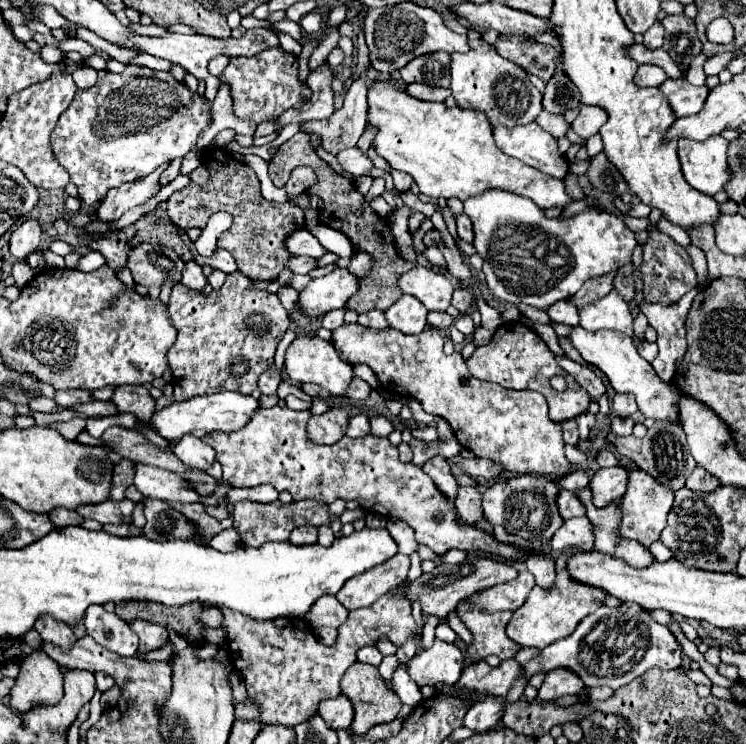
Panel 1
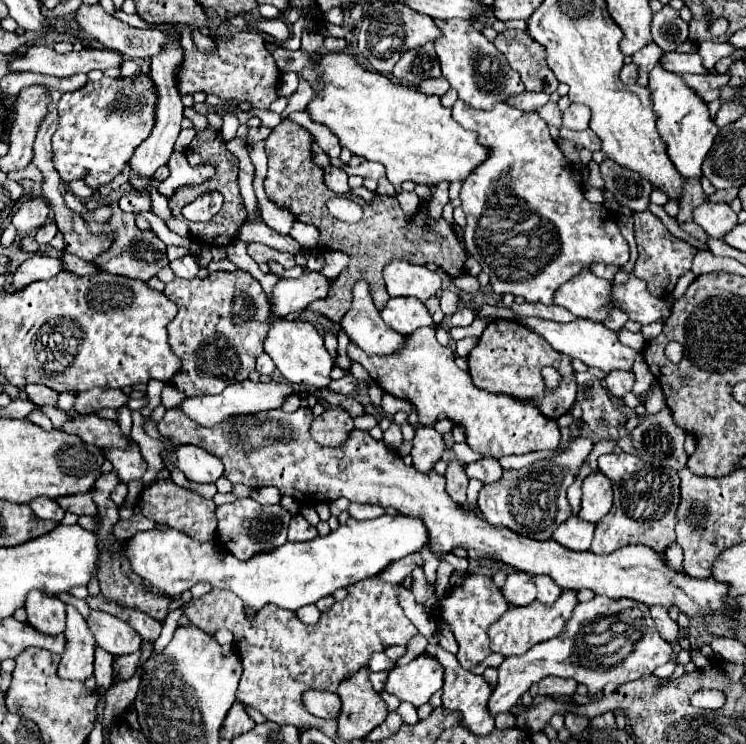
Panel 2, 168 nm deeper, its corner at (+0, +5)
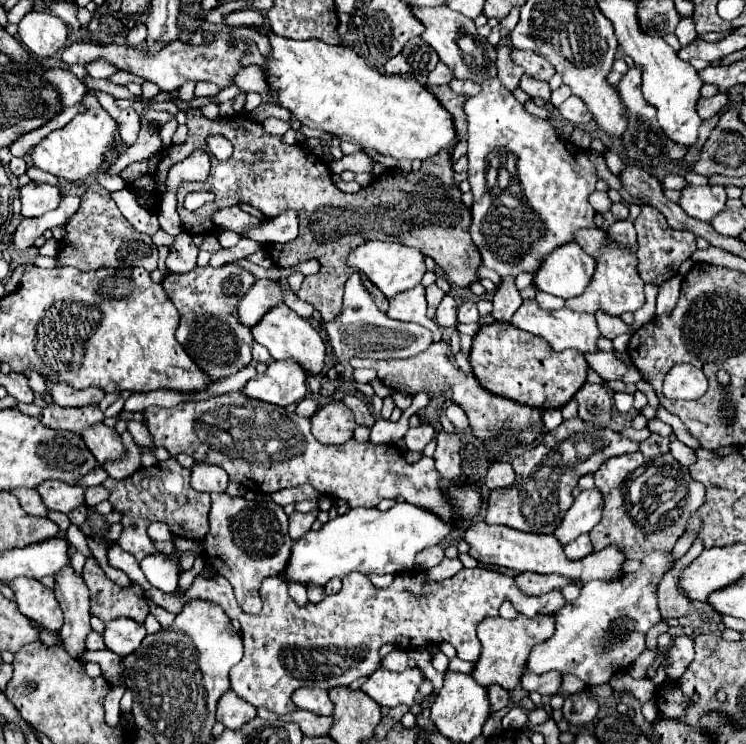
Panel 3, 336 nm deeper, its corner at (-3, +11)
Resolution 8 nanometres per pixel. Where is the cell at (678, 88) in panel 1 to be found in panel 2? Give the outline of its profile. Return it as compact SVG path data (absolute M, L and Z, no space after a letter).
M701 73L701 75L683 75L685 83L701 97L705 99L705 103L719 99L719 91L721 87L725 87L729 83L729 73Z

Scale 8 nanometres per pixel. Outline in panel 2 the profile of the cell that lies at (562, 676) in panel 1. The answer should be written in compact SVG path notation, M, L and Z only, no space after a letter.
M549 677L539 683L539 695L573 695L577 683L573 679L561 679L561 677Z

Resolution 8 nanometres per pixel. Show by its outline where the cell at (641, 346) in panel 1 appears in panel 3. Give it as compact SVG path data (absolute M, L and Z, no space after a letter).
M572 241L544 259L540 273L536 275L536 283L540 291L562 299L572 299L584 293L592 281L594 271L596 261Z

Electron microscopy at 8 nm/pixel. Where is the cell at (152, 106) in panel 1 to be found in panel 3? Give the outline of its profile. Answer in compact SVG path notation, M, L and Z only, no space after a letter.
M88 91L80 105L84 107L82 113L78 113L66 127L52 131L48 137L44 137L32 151L32 163L36 167L66 181L86 179L88 175L102 171L108 153L112 153L114 149L114 137L120 127L118 121L112 119L110 113L98 103L94 91Z

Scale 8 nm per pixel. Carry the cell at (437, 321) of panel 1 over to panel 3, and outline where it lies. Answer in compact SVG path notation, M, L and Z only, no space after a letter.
M428 285L428 287L426 287L428 315L430 315L430 317L434 317L434 313L436 313L436 307L438 307L438 303L442 301L442 297L444 297L444 291L442 291L438 285Z

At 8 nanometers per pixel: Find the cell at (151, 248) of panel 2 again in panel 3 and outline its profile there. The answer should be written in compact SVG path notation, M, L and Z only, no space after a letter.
M98 183L90 185L82 195L80 209L66 223L68 235L60 241L60 265L70 265L80 271L94 271L102 267L144 267L154 271L158 267L158 247L148 233L140 233L124 219L110 191Z

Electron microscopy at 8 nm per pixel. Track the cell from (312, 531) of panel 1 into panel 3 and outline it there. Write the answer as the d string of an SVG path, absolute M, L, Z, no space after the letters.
M294 511L290 515L290 537L292 537L292 541L298 541L306 531L310 531L314 521L316 521L316 511L312 511L312 513Z

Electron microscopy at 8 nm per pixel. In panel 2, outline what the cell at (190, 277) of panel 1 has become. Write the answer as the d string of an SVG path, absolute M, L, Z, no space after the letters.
M187 255L187 257L183 257L183 259L177 259L177 261L171 261L169 267L173 269L175 277L181 277L181 279L193 279L193 277L197 277L197 273L199 273L197 259L191 257L191 255Z

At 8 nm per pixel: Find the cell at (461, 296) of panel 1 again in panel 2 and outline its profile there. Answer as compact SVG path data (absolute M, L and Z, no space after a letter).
M445 289L445 291L441 293L441 297L439 297L439 303L441 303L441 311L449 317L449 315L453 315L453 313L457 311L457 307L459 307L459 297L457 297L455 291Z

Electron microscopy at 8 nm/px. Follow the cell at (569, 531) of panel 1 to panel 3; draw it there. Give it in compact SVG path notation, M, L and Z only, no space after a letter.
M582 535L578 539L574 539L572 543L568 543L564 547L564 553L570 557L570 559L582 559L586 555L592 553L592 543L590 543L590 535Z

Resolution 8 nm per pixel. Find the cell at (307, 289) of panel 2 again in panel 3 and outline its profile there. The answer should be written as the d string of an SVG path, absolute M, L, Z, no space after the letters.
M258 279L240 301L240 321L244 321L244 325L248 327L254 327L278 303L284 303L280 281Z

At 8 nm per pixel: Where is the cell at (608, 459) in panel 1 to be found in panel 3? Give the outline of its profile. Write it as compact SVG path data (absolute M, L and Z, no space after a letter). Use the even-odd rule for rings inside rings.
M640 451L624 453L612 457L600 465L594 473L596 487L604 493L604 513L596 529L590 531L594 551L600 551L608 545L618 545L624 549L628 559L642 559L654 551L672 551L678 537L684 533L684 525L690 513L704 503L704 487L698 481L692 481L688 469L680 465L674 457L668 465L654 465L652 457L644 457ZM642 465L658 471L658 481L650 481L650 491L624 491L628 477ZM672 465L672 477L670 477Z

